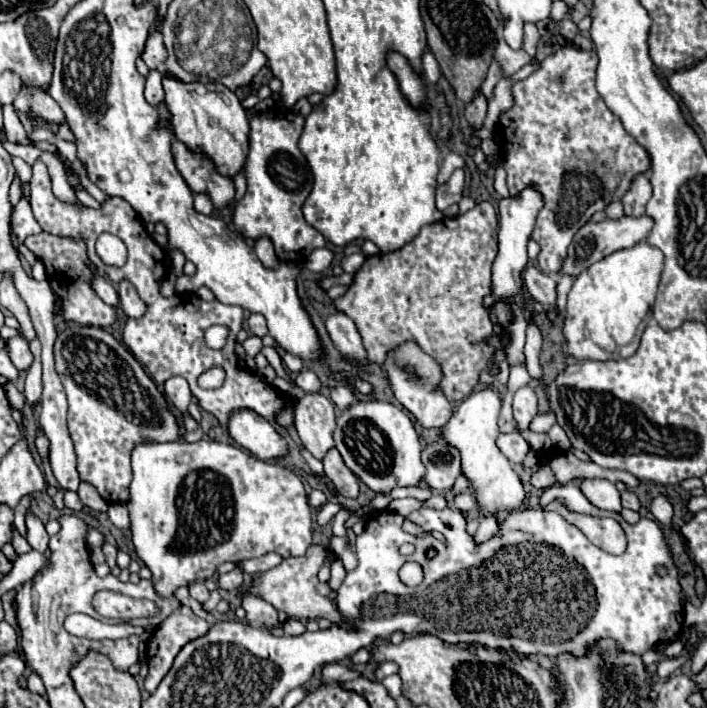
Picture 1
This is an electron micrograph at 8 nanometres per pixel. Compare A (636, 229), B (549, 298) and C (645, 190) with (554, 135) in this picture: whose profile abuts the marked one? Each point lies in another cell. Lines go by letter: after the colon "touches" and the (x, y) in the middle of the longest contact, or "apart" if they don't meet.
A: touches (569, 245)
B: touches (544, 272)
C: touches (632, 182)

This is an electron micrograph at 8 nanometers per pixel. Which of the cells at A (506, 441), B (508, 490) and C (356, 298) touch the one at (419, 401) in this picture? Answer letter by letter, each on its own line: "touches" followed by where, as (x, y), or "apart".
A: apart
B: touches (449, 417)
C: touches (430, 357)

